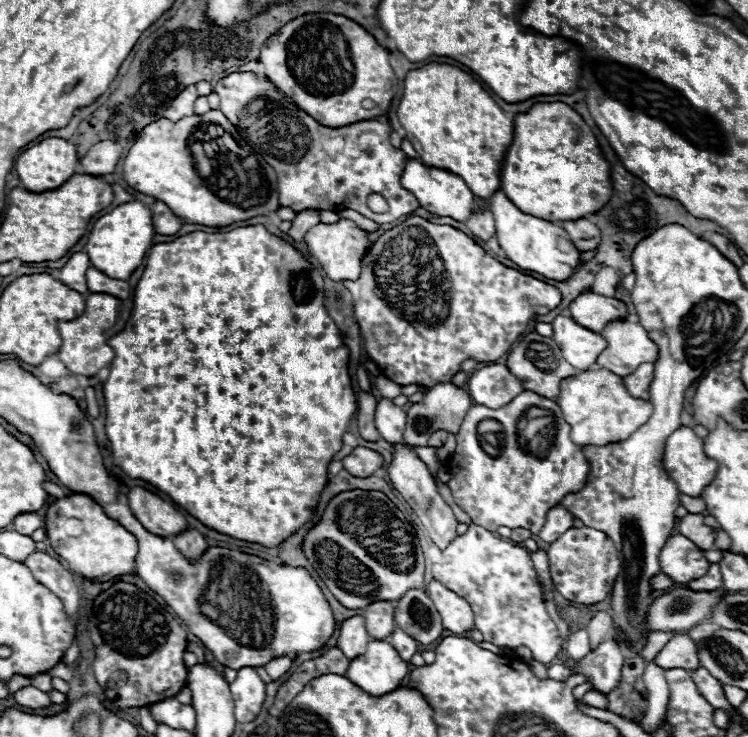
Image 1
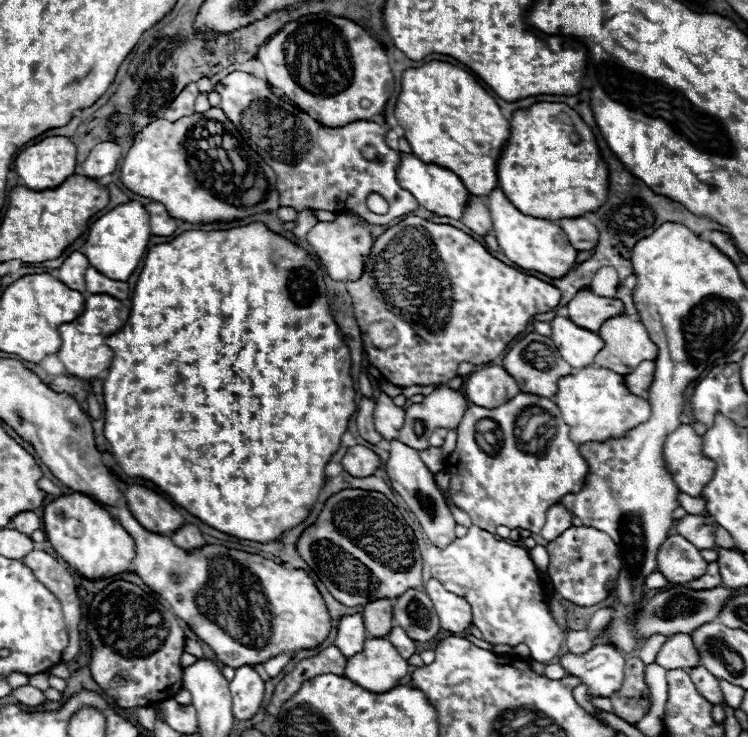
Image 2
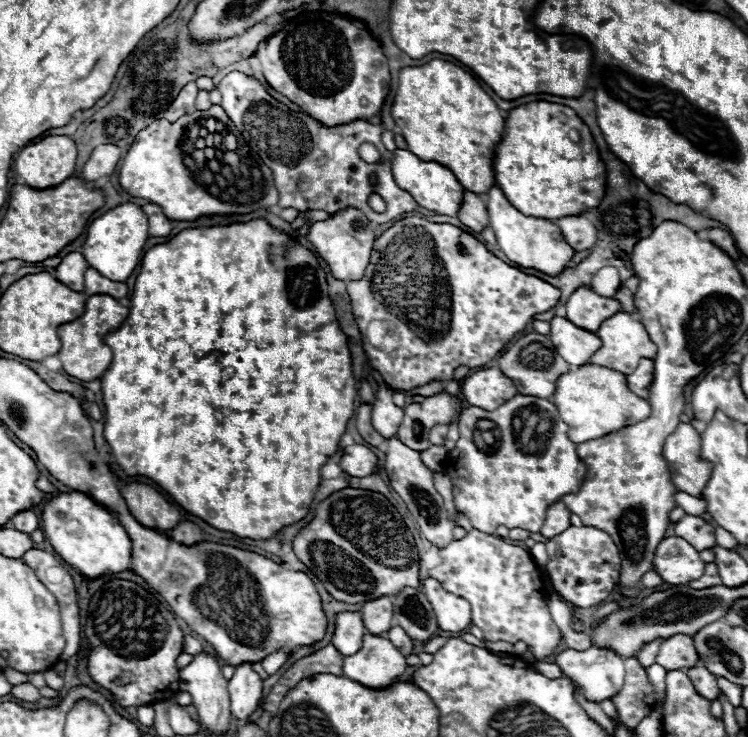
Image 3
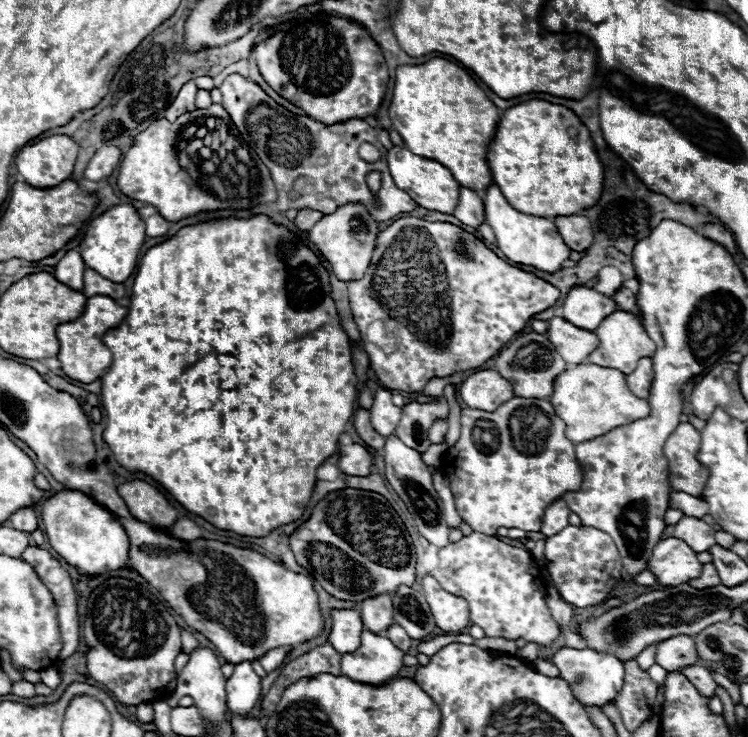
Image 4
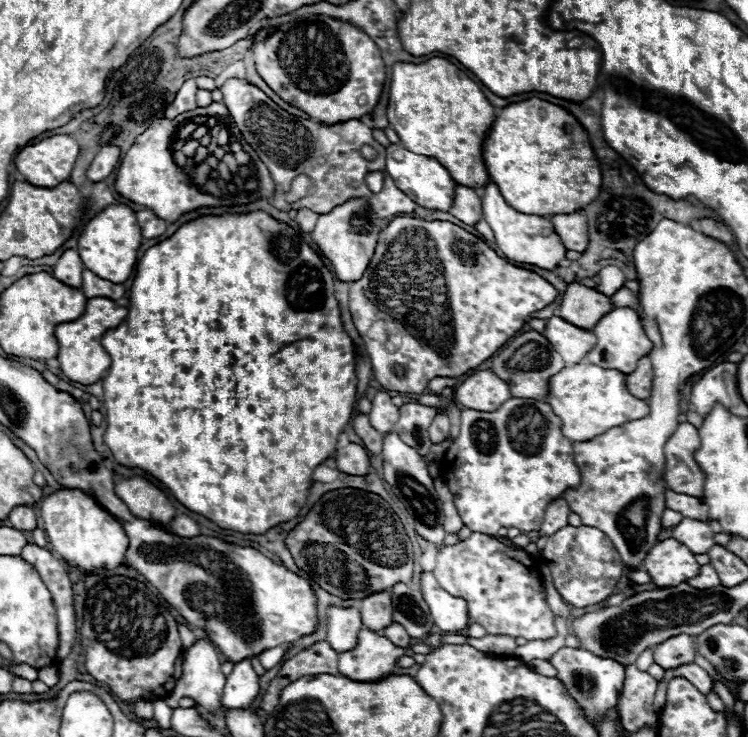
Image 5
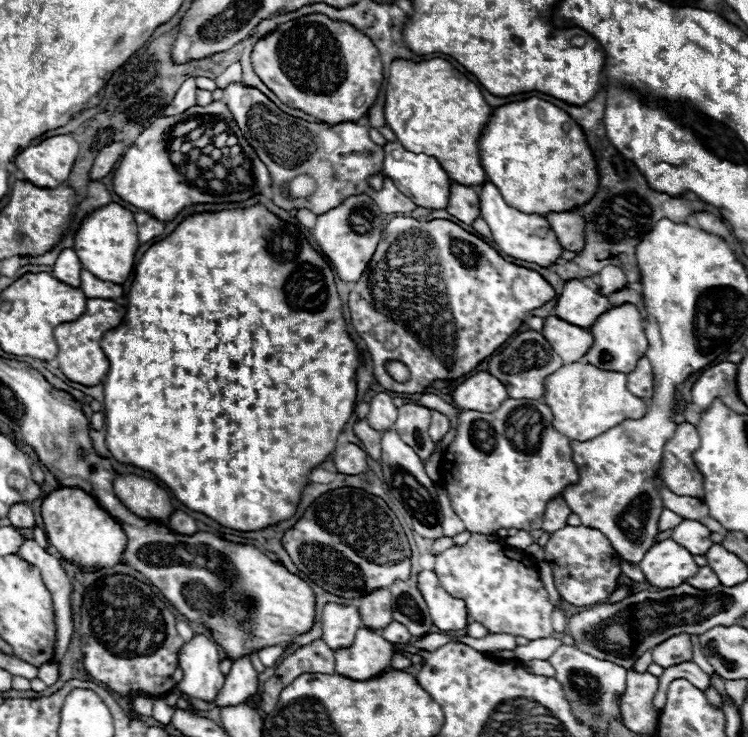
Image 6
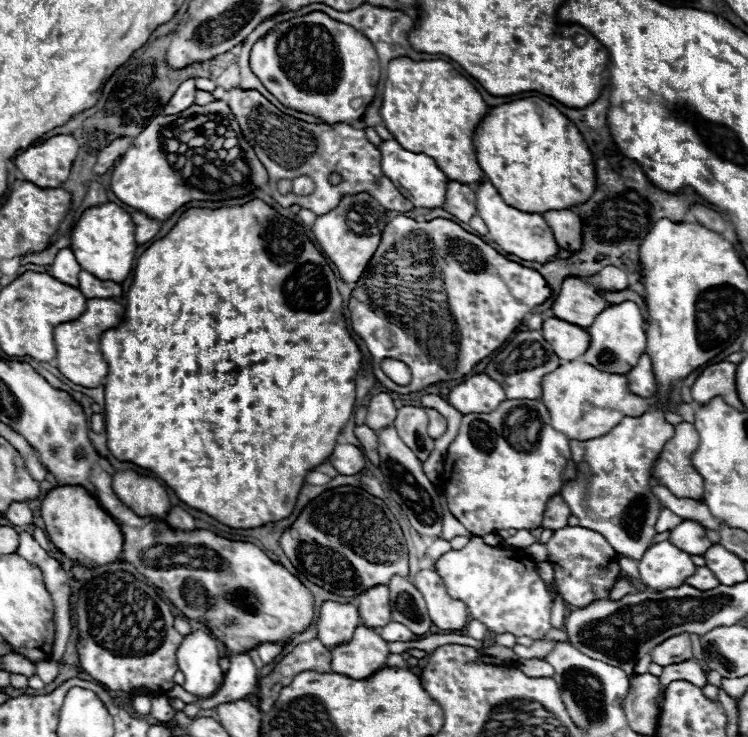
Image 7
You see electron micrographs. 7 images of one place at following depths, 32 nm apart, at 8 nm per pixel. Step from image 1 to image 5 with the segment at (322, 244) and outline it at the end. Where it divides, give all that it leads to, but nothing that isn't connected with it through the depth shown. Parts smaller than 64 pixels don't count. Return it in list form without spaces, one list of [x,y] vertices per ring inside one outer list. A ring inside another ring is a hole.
[[[352,198],[340,206],[336,206],[332,212],[320,214],[320,218],[312,230],[312,240],[316,242],[320,252],[330,260],[332,270],[338,280],[356,282],[362,278],[364,270],[370,264],[370,258],[376,250],[382,228],[384,228],[382,220],[374,218],[370,202],[366,198]]]

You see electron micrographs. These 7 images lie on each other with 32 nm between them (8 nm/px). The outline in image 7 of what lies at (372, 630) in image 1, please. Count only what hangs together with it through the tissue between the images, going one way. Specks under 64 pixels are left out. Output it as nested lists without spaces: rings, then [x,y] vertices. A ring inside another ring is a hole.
[[[384,584],[372,586],[372,588],[364,590],[362,594],[358,594],[354,600],[356,600],[364,626],[378,628],[378,626],[386,626],[390,622],[388,586],[384,586]]]

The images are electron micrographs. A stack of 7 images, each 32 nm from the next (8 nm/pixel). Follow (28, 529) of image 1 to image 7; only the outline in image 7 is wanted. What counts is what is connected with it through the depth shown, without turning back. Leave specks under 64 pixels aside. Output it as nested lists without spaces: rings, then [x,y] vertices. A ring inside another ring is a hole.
[[[14,502],[4,512],[4,518],[14,526],[28,526],[32,524],[32,510],[28,508],[26,502]]]

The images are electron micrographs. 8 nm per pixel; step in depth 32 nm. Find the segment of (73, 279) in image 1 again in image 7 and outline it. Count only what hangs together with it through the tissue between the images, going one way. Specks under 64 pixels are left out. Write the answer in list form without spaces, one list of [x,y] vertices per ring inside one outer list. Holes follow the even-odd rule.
[[[70,248],[58,250],[58,254],[56,254],[56,258],[54,258],[52,266],[50,266],[50,274],[56,280],[60,280],[60,282],[64,282],[68,286],[74,286],[74,288],[78,286],[78,272],[80,270],[82,268],[76,262],[76,258],[74,258],[74,254],[72,254]]]

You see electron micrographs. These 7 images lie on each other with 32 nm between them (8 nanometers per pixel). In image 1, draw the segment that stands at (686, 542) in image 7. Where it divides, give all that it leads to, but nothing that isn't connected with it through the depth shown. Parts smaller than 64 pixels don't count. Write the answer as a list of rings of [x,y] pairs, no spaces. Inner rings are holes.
[[[688,514],[684,518],[678,520],[676,524],[678,534],[688,536],[688,540],[692,540],[700,550],[712,550],[714,540],[716,540],[716,530],[708,524],[704,524],[704,516],[702,514]]]

